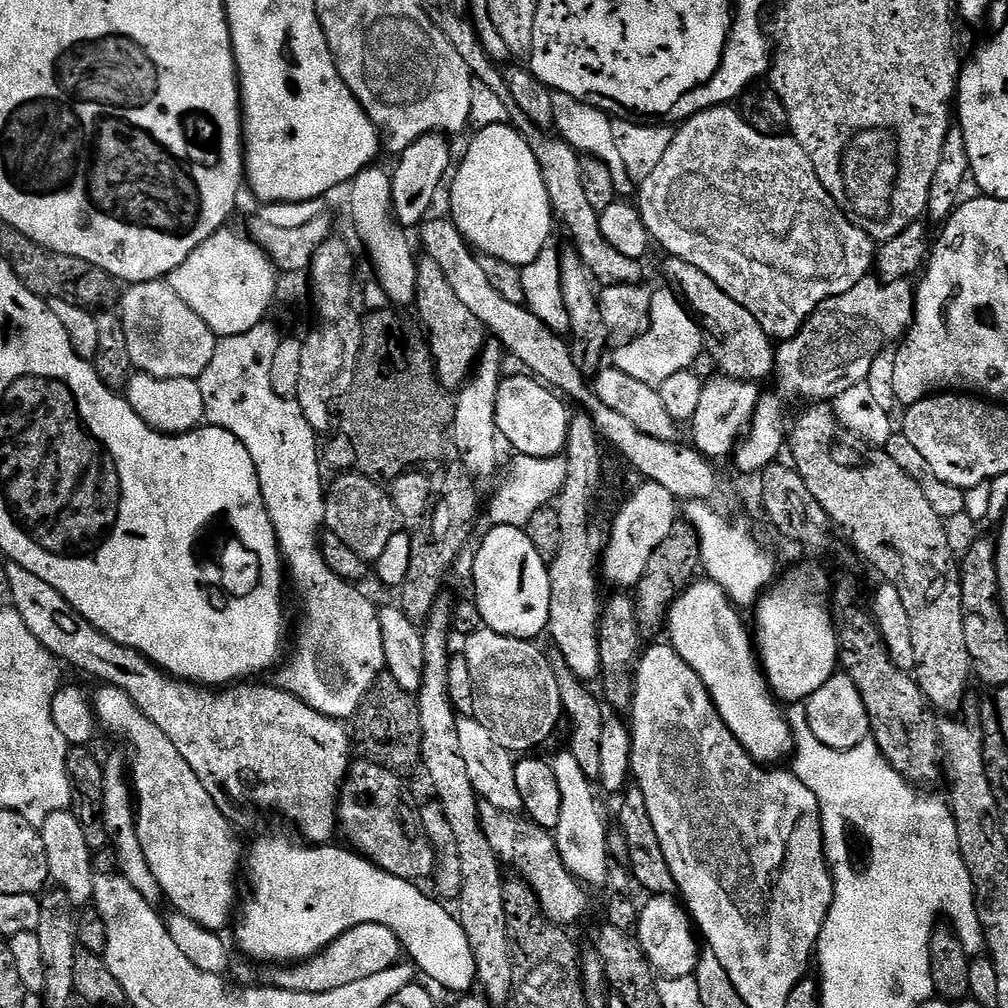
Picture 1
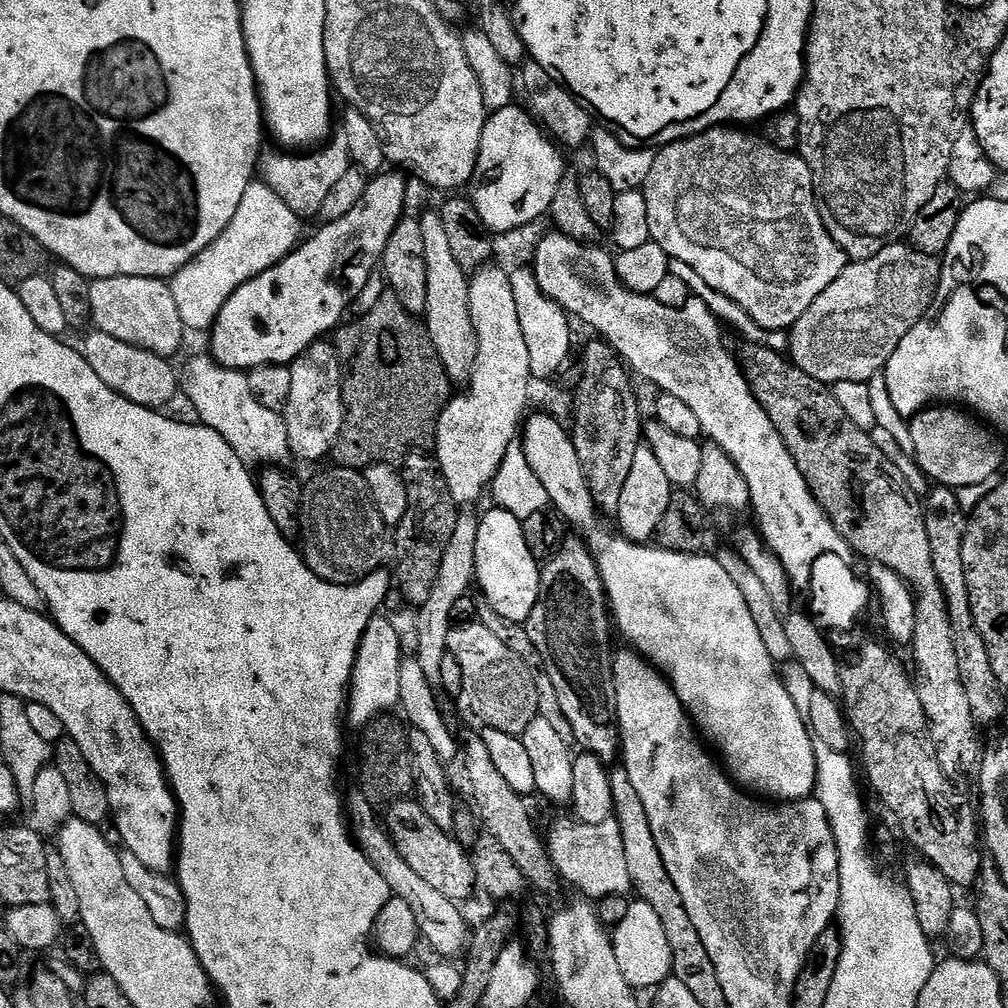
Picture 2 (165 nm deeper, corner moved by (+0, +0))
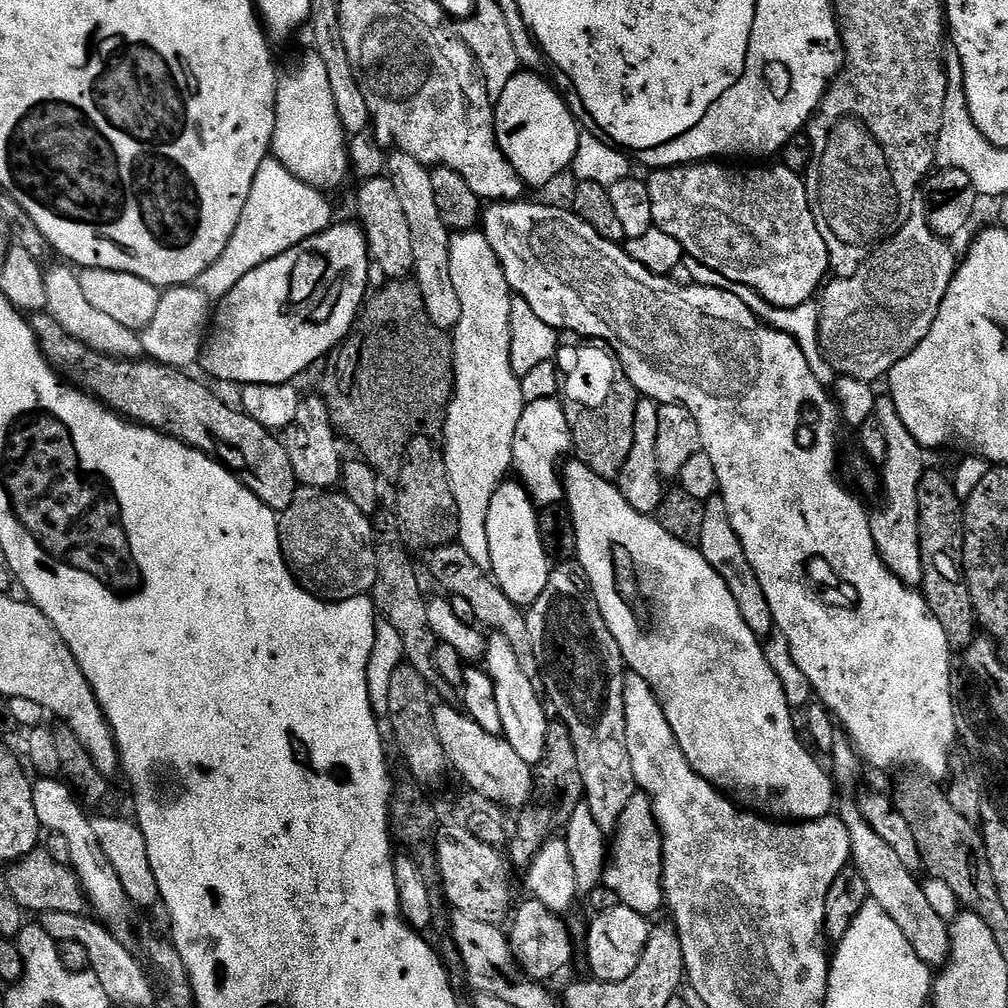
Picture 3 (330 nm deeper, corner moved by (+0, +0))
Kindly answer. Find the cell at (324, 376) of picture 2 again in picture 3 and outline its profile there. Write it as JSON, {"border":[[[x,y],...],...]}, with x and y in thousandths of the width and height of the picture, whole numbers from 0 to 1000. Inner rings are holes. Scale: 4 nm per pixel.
{"border":[[[320,392],[306,393],[299,396],[296,411],[290,422],[280,429],[280,439],[288,454],[288,462],[292,462],[295,477],[303,484],[332,485],[337,478],[339,451],[333,445],[335,429],[325,410],[325,398]]]}

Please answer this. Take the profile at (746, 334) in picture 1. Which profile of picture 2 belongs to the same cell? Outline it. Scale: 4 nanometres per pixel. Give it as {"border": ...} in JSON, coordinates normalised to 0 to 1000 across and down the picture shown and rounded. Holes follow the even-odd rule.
{"border":[[[742,341],[739,346],[738,353],[736,349],[738,374],[746,384],[748,395],[752,395],[764,419],[768,419],[768,427],[772,427],[776,438],[780,438],[780,446],[784,446],[792,466],[796,466],[796,474],[800,474],[808,494],[831,530],[835,530],[850,553],[887,565],[907,584],[909,620],[903,646],[909,654],[908,670],[911,675],[913,670],[911,682],[915,704],[921,713],[921,727],[931,748],[931,760],[935,760],[941,772],[956,770],[959,766],[967,767],[974,753],[974,738],[968,735],[970,719],[962,704],[958,685],[954,677],[950,677],[950,653],[946,649],[946,625],[942,621],[940,594],[937,591],[933,574],[929,572],[914,493],[903,486],[899,474],[895,474],[895,466],[891,466],[891,462],[887,462],[887,458],[883,458],[883,454],[879,454],[879,450],[867,442],[864,432],[851,424],[839,411],[839,407],[835,407],[828,388],[822,382],[812,379],[812,375],[804,375],[804,371],[797,369],[791,361],[783,359],[775,350],[765,349],[757,341]]]}

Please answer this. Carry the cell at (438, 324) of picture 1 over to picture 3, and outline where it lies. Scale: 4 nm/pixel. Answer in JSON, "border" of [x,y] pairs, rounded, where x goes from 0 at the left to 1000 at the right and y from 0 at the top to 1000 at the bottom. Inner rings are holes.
{"border":[[[376,175],[370,179],[360,180],[353,190],[353,210],[355,221],[361,227],[365,237],[365,252],[368,261],[385,278],[399,278],[410,273],[411,247],[407,244],[407,223],[391,188],[388,179]]]}

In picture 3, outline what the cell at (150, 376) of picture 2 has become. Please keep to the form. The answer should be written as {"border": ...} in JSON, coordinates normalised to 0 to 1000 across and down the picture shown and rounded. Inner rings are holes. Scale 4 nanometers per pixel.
{"border":[[[71,264],[63,266],[48,266],[44,272],[46,282],[46,307],[49,313],[73,335],[80,337],[89,347],[97,347],[106,353],[114,353],[116,357],[137,357],[144,352],[143,344],[139,338],[139,329],[133,325],[120,323],[114,315],[101,312],[89,300],[81,289],[81,280],[76,267]]]}

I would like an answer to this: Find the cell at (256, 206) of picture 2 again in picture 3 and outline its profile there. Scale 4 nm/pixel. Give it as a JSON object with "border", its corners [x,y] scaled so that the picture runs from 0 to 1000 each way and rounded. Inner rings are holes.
{"border":[[[271,157],[262,159],[252,185],[248,185],[240,216],[236,216],[228,240],[224,240],[224,248],[220,248],[216,260],[198,273],[196,285],[201,294],[217,300],[260,260],[268,260],[268,256],[276,256],[276,252],[296,244],[296,240],[329,225],[329,202],[324,196],[320,189],[300,182],[280,161]]]}

